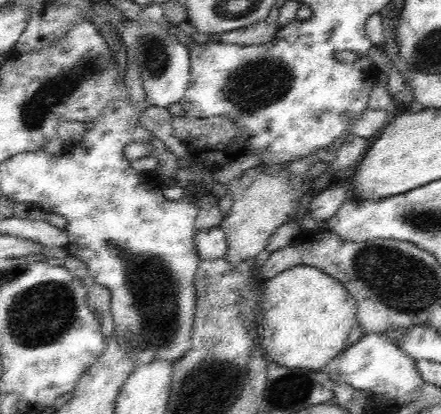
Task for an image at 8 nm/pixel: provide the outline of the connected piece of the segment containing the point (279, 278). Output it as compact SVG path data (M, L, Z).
M296 265L288 270L282 271L280 274L273 276L266 280L266 286L259 291L259 323L260 323L260 344L266 351L266 360L269 360L269 363L275 363L279 366L284 366L288 369L290 368L310 368L310 370L320 370L320 368L325 368L330 365L334 358L340 355L346 348L346 339L350 334L350 331L353 329L354 323L357 318L357 307L355 306L355 298L352 297L345 287L337 281L337 279L332 278L329 274L322 272L314 266L306 265Z

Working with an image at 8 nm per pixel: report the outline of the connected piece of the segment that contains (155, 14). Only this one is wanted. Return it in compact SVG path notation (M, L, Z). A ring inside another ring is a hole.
M162 3L142 6L136 20L144 30L144 36L140 38L134 61L138 64L147 100L160 108L179 103L189 85L189 46L184 46L176 34L168 31L171 24L164 15Z

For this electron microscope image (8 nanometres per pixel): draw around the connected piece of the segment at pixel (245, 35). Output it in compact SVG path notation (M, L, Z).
M266 19L258 20L254 24L226 31L226 34L218 34L218 38L213 41L230 42L240 46L260 45L272 41L279 28L276 22L266 22Z

